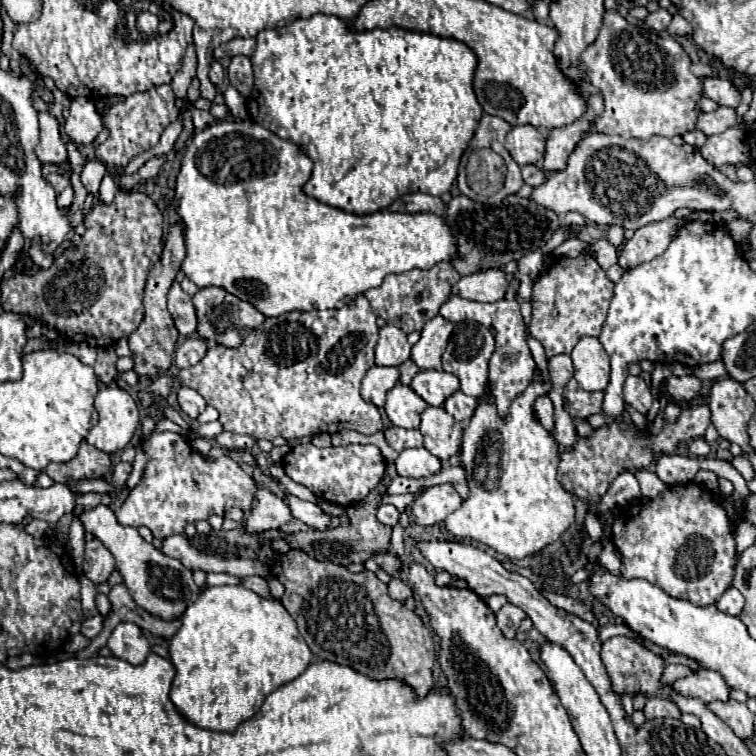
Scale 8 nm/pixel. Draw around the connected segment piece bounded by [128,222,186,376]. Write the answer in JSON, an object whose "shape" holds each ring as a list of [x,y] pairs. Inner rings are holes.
{"shape":[[[172,224],[168,228],[168,236],[164,242],[164,250],[160,254],[158,264],[154,264],[154,268],[148,274],[148,282],[146,282],[146,290],[144,290],[144,318],[140,322],[140,326],[128,336],[128,344],[130,350],[134,352],[134,372],[140,376],[160,376],[164,372],[168,372],[172,358],[174,358],[174,350],[176,350],[176,340],[178,340],[178,330],[174,326],[174,320],[166,308],[166,294],[180,270],[180,264],[186,258],[186,246],[184,246],[184,232],[182,232],[182,224]]]}

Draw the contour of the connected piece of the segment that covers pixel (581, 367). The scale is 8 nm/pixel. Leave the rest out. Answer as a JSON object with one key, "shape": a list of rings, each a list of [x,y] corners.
{"shape":[[[582,338],[572,350],[572,360],[574,378],[584,390],[606,390],[606,384],[610,382],[610,356],[598,338]]]}

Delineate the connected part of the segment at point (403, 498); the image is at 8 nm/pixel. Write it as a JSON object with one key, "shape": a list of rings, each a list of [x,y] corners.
{"shape":[[[410,493],[395,496],[385,495],[379,503],[378,507],[380,507],[382,504],[394,504],[398,510],[406,509],[413,504],[413,501],[416,499],[416,497],[417,494]]]}

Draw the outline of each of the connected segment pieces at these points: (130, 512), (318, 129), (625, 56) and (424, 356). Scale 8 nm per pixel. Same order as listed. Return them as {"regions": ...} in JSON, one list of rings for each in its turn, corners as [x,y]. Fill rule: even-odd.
{"regions":[[[[152,420],[144,422],[142,434],[148,436],[146,440],[146,456],[148,456],[148,466],[144,470],[144,476],[140,480],[140,484],[130,492],[130,496],[126,498],[126,502],[122,504],[122,508],[116,510],[118,522],[124,526],[148,526],[154,532],[154,538],[162,540],[166,536],[172,534],[182,534],[184,526],[188,522],[198,522],[198,520],[206,520],[210,512],[224,516],[224,512],[232,506],[242,508],[244,512],[252,508],[252,500],[254,500],[254,492],[256,492],[256,480],[252,476],[248,476],[232,458],[222,456],[218,460],[206,460],[202,454],[198,454],[196,450],[192,450],[192,446],[188,442],[182,440],[180,434],[174,432],[160,432],[160,434],[152,434]]],[[[314,14],[306,20],[296,20],[284,28],[270,28],[262,30],[258,36],[258,46],[252,56],[252,68],[254,68],[254,104],[250,96],[250,114],[254,122],[262,124],[264,128],[270,128],[274,134],[278,134],[284,140],[296,142],[312,160],[314,170],[312,178],[306,182],[304,192],[324,204],[342,208],[346,212],[354,214],[372,214],[378,210],[388,208],[396,198],[410,194],[410,192],[424,192],[432,196],[440,196],[450,190],[452,182],[456,180],[462,154],[468,146],[468,142],[474,136],[474,130],[478,126],[478,120],[482,118],[482,106],[476,100],[474,94],[474,72],[478,58],[470,46],[466,46],[460,40],[454,38],[440,38],[434,34],[420,34],[404,28],[374,28],[374,30],[354,30],[354,26],[338,16],[326,16],[326,14]]],[[[606,10],[602,18],[602,28],[596,40],[580,56],[582,68],[590,84],[602,94],[604,112],[596,120],[596,130],[604,134],[618,134],[622,138],[640,138],[650,140],[652,136],[684,136],[696,128],[700,116],[698,102],[702,98],[702,78],[690,72],[690,56],[682,44],[672,36],[660,36],[654,30],[644,30],[630,24],[616,10]]],[[[436,316],[428,320],[420,332],[420,340],[412,346],[410,358],[420,370],[442,370],[442,352],[448,344],[448,338],[454,330],[454,324]]]]}

